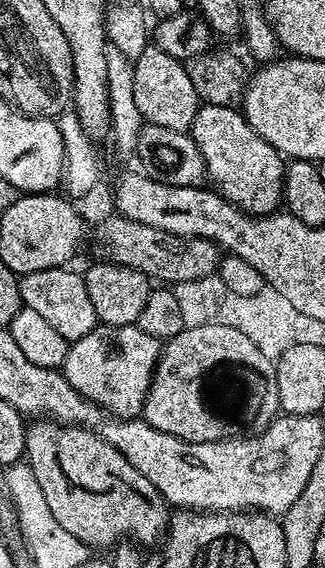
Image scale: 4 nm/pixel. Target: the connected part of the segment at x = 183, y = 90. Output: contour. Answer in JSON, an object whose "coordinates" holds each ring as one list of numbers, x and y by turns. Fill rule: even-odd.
{"coordinates":[[156,46,147,47,134,63,133,85,135,86,135,106,139,106,139,114,145,124,163,126,167,130,176,132,189,132,192,129,199,101,195,94,195,86,191,86,189,69,182,61,171,58,171,54,167,54]]}

